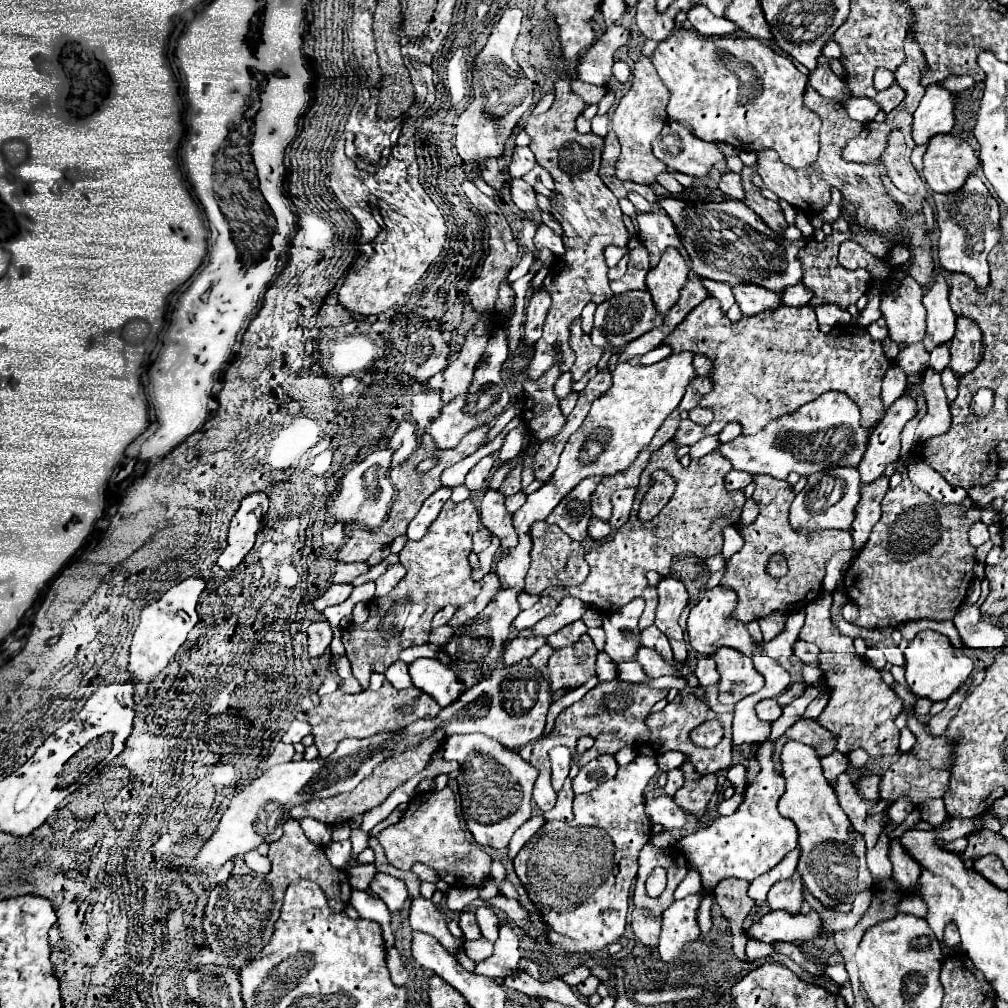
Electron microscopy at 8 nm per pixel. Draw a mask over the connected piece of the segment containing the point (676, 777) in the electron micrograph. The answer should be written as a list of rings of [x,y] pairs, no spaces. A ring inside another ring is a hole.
[[[673,769],[673,771],[669,771],[669,773],[667,773],[665,793],[673,797],[673,793],[675,793],[677,789],[681,789],[681,785],[683,785],[683,773],[681,773],[681,769]]]

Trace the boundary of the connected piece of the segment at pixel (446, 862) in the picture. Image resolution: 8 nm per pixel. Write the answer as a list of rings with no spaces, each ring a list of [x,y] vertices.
[[[445,787],[443,791],[417,793],[409,803],[409,809],[403,813],[401,821],[377,835],[377,841],[385,849],[389,865],[401,871],[409,871],[413,863],[425,863],[435,869],[437,875],[451,887],[483,885],[483,881],[489,879],[491,857],[477,843],[467,839],[465,831],[461,829],[461,817],[457,813],[459,805],[449,787]]]

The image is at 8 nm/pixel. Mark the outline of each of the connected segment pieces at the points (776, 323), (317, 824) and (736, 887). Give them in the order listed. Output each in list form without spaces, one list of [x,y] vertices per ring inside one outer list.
[[[707,297],[665,337],[663,343],[671,345],[675,353],[691,351],[713,361],[709,371],[713,391],[703,395],[699,405],[711,407],[715,419],[707,427],[683,419],[674,435],[677,449],[686,445],[691,447],[707,435],[717,435],[729,421],[741,423],[743,435],[753,435],[769,421],[793,413],[825,391],[847,393],[861,411],[859,423],[871,427],[881,419],[881,381],[885,371],[893,365],[883,355],[881,343],[873,341],[865,327],[849,323],[837,325],[829,333],[821,333],[811,305],[781,305],[775,311],[751,317],[743,315],[733,323],[721,311],[719,301]]]
[[[309,817],[299,819],[299,825],[301,825],[301,829],[303,829],[303,833],[309,841],[313,841],[317,845],[323,845],[323,847],[331,841],[331,827],[329,825],[325,825],[321,821],[315,821],[315,819],[309,819]]]
[[[723,879],[713,891],[717,905],[730,922],[732,949],[740,960],[745,960],[745,946],[748,939],[746,931],[742,930],[742,924],[751,907],[755,905],[755,901],[747,895],[747,887],[749,883],[741,879]]]

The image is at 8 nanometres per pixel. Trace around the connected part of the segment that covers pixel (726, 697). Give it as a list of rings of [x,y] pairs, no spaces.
[[[723,647],[723,649],[717,649],[713,653],[713,659],[717,663],[717,671],[721,675],[721,681],[719,681],[719,701],[725,703],[725,705],[735,705],[739,703],[743,697],[747,695],[753,695],[757,693],[761,687],[763,687],[763,675],[755,671],[753,663],[749,657],[741,655],[739,651],[731,649],[731,647]]]

